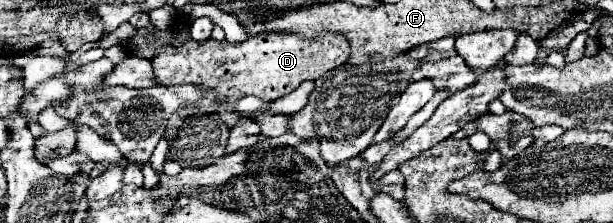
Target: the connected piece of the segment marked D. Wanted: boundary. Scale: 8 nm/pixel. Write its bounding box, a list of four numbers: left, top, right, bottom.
[151,33,351,125]

